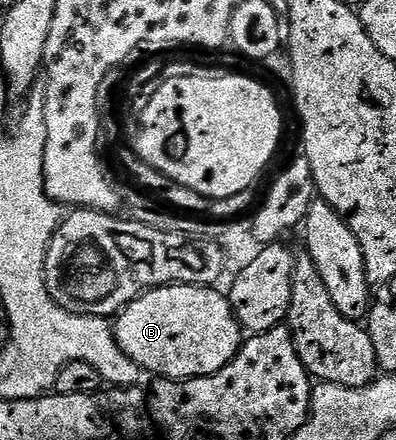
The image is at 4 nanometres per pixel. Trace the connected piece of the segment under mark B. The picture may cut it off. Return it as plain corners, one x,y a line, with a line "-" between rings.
161,285
155,289
149,289
146,293
141,293
136,300
131,301
124,309
121,309
114,321
116,330
116,342
126,351
128,358
132,360
133,366
145,369
148,373
156,373
157,378
170,377
174,381
189,381
192,377
213,377
222,367
226,367
235,359
236,353
240,350
242,344
242,330
240,324
236,321
236,316
232,310
227,296
223,292
219,293
219,288
206,285

